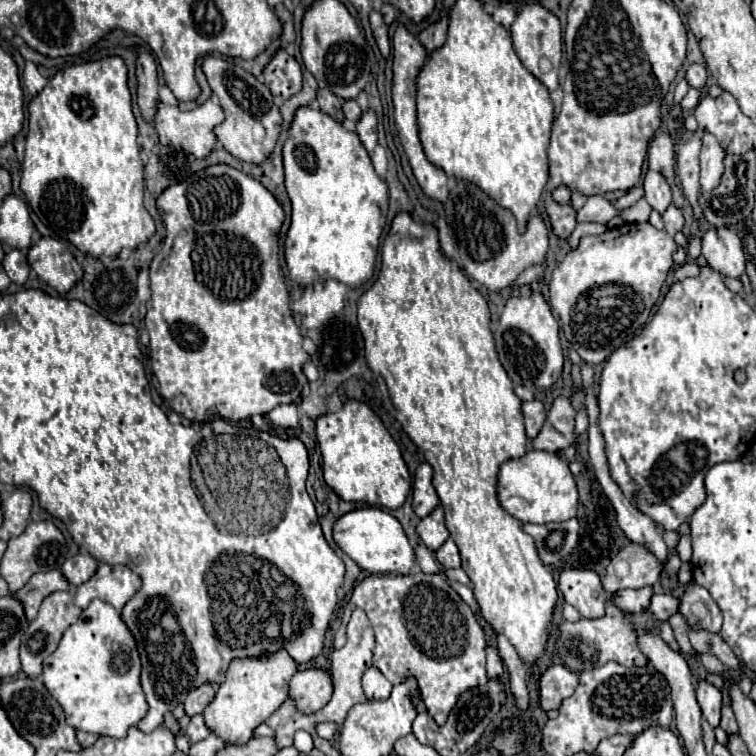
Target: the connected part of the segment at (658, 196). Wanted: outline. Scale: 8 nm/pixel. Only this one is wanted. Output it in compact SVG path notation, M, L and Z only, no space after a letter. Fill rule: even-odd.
M646 171L644 177L644 191L646 191L646 201L658 211L664 213L666 207L672 203L672 191L670 183L666 183L666 177L658 171Z

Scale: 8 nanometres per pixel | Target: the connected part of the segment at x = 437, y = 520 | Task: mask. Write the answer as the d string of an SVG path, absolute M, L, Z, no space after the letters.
M438 505L428 517L420 519L420 523L416 527L416 533L420 535L422 543L430 551L436 551L448 539L450 533L448 533L446 523L444 523L444 509L442 509L442 505Z

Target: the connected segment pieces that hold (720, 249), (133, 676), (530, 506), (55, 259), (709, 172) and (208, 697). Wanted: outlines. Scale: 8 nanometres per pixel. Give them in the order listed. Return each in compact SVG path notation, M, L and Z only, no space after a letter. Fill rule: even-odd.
M712 227L702 237L702 255L708 265L722 275L740 277L746 265L744 243L730 227Z
M94 599L80 619L66 629L58 649L44 659L42 677L50 695L62 705L68 725L86 733L126 737L126 731L148 711L140 671L136 639L120 611L102 599Z
M528 451L518 459L500 465L498 471L498 501L504 511L524 523L550 523L576 517L578 491L574 477L558 455L548 451Z
M42 237L32 243L26 257L36 275L58 293L70 291L70 287L82 277L80 263L60 241L52 237Z
M702 133L702 153L700 153L700 185L702 191L710 191L718 185L722 177L724 151L720 143L710 133Z
M204 683L202 687L190 691L188 697L186 697L186 701L184 701L184 711L186 711L186 715L194 717L194 715L198 715L198 713L204 713L204 709L206 709L208 703L214 699L214 695L216 695L216 687L214 687L212 683Z

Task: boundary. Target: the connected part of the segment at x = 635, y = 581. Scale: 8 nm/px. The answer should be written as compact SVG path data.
M628 543L610 561L602 585L606 593L614 593L618 589L640 589L654 585L660 571L662 563L658 563L658 559L654 559L654 555L646 551L646 547L642 547L640 543Z

